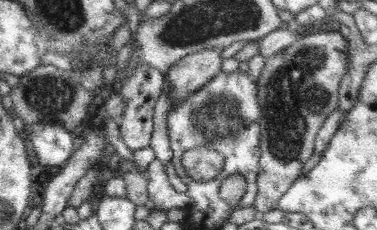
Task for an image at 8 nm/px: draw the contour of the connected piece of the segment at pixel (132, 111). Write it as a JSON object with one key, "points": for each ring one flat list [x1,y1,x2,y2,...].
{"points":[[141,62,136,68,133,68,120,84,117,91,126,101,124,112,118,119,119,131,121,138,129,150,147,149,151,145,153,133,153,110,157,103,160,91,163,89,164,76,156,67,148,66]]}

